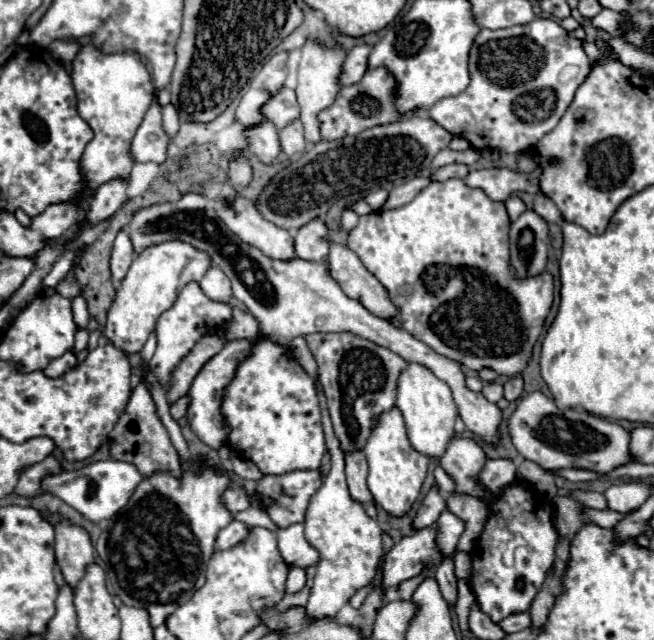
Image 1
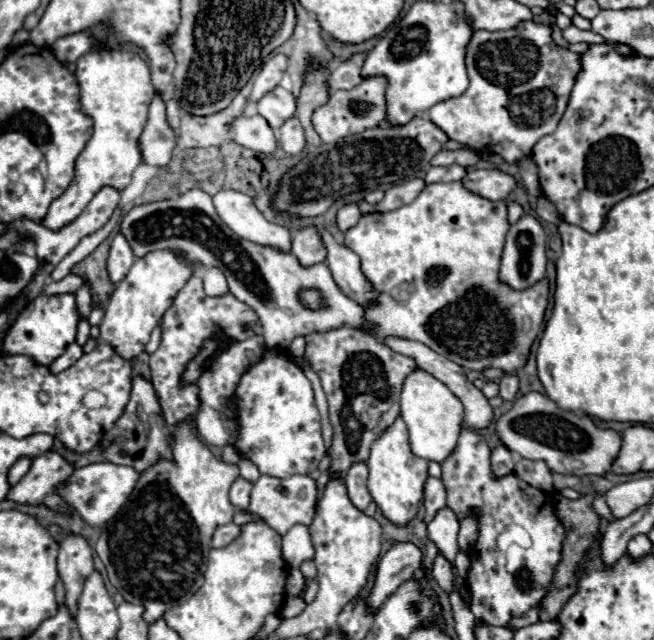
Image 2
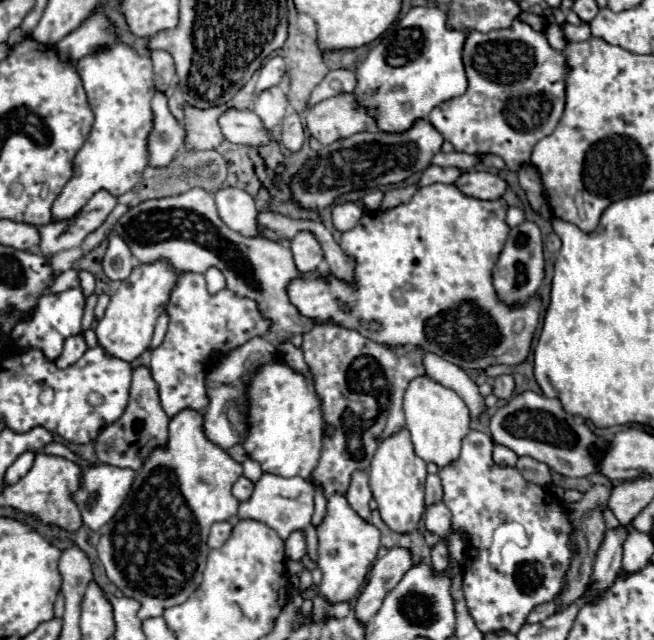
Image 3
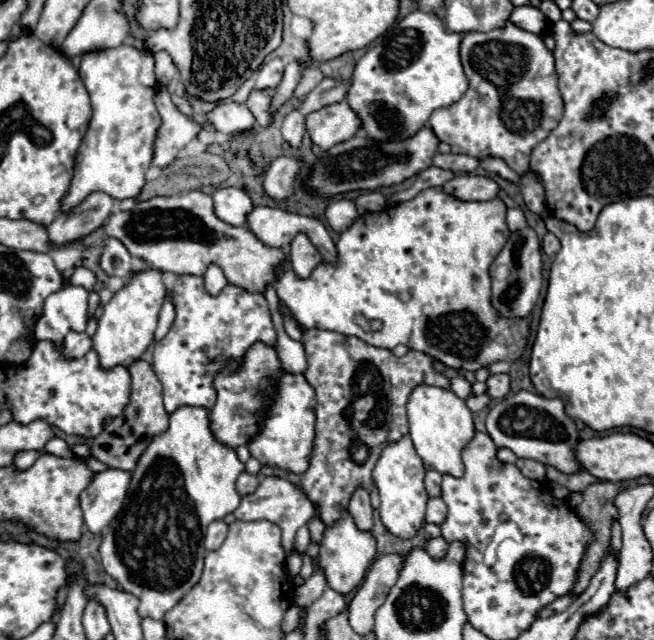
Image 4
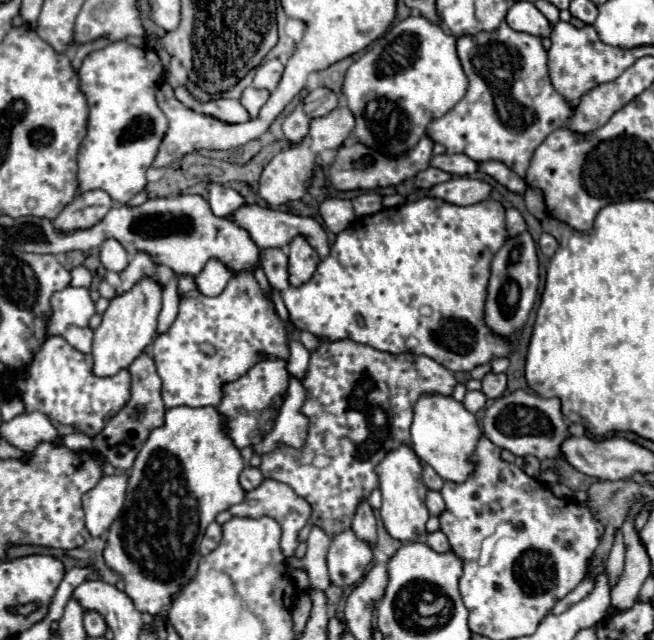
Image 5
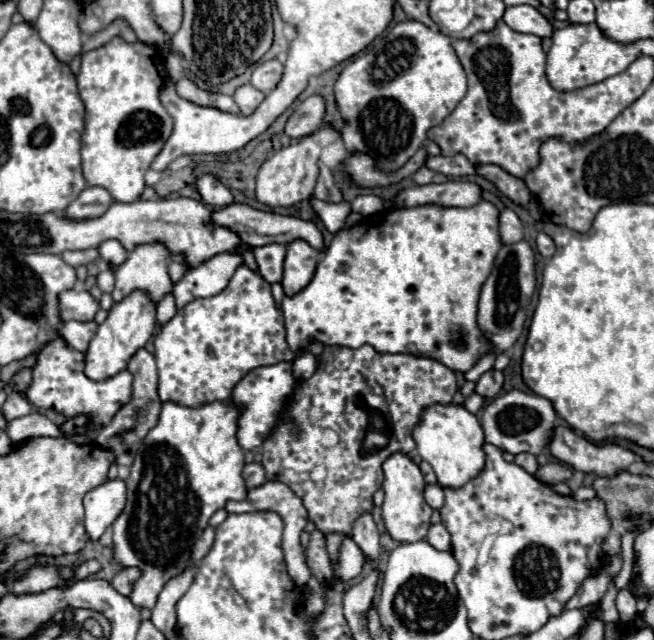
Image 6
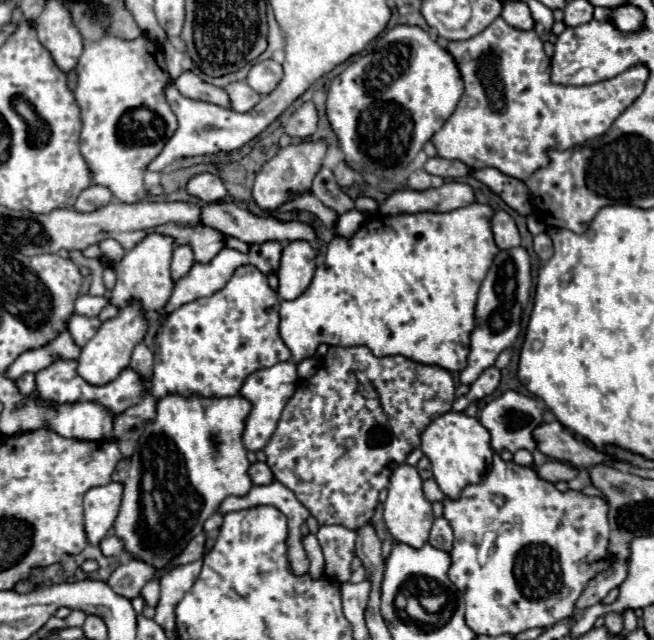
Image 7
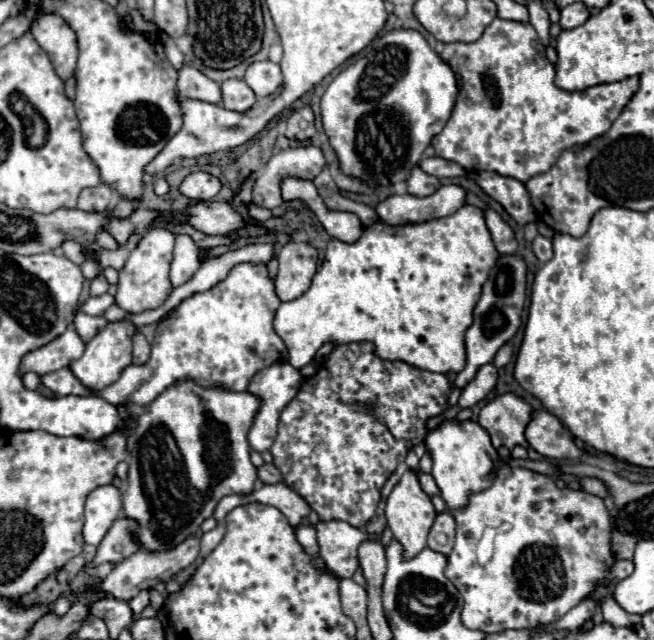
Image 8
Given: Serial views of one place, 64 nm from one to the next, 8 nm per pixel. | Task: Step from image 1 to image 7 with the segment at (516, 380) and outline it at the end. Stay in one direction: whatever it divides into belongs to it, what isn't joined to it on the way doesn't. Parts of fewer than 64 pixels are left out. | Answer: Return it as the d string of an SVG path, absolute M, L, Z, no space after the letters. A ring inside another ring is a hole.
M494 366L488 368L488 370L484 370L484 372L480 374L480 378L470 386L470 392L454 402L454 408L452 408L452 410L454 410L454 412L462 412L470 402L480 400L480 398L484 398L484 396L490 396L490 394L498 388L498 384L500 384L500 370L494 368Z

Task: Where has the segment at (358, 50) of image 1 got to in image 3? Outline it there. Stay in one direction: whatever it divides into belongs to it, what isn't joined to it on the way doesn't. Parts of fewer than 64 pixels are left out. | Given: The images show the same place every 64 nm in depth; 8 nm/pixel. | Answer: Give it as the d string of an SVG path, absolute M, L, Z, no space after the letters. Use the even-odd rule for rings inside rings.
M338 68L338 70L330 70L326 74L326 78L314 88L310 102L322 102L326 98L332 98L340 92L352 92L356 88L356 70L346 70L346 68Z

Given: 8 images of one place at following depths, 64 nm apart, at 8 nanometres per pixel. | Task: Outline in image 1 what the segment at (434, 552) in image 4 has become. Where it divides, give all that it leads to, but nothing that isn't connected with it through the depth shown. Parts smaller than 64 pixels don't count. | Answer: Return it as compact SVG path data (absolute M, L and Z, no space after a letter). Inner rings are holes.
M446 558L440 568L436 570L436 582L440 586L440 592L444 596L444 600L448 602L448 606L456 606L456 598L458 598L458 590L456 590L456 576L454 576L454 564L452 558Z

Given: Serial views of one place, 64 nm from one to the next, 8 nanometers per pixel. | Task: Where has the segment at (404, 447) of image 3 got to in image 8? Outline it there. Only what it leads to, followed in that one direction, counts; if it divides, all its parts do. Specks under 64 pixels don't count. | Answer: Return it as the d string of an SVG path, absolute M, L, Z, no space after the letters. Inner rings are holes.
M406 470L398 484L392 488L388 500L386 500L386 520L388 520L388 526L394 534L394 538L404 546L404 554L406 558L412 558L416 556L420 550L426 548L426 540L428 540L428 532L430 532L430 526L436 518L436 510L430 502L430 496L420 488L420 482L418 482L418 474L416 470Z

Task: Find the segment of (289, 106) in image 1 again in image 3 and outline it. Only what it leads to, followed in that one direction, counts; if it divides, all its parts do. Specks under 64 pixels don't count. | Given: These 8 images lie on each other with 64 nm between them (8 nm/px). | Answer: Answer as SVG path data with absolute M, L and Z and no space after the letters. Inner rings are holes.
M274 86L270 90L264 90L260 96L256 96L256 102L254 102L254 112L262 118L264 126L268 130L276 128L282 118L286 116L286 110L288 110L288 96L284 94L284 90L280 86Z

